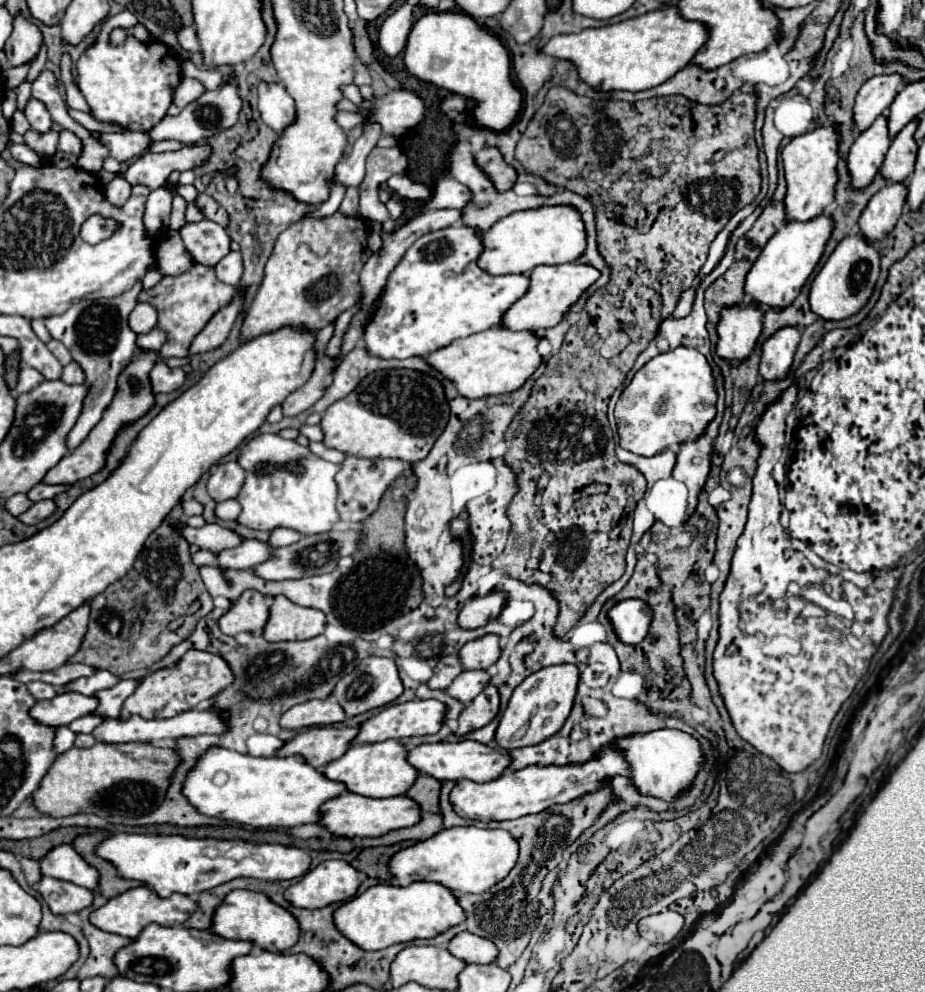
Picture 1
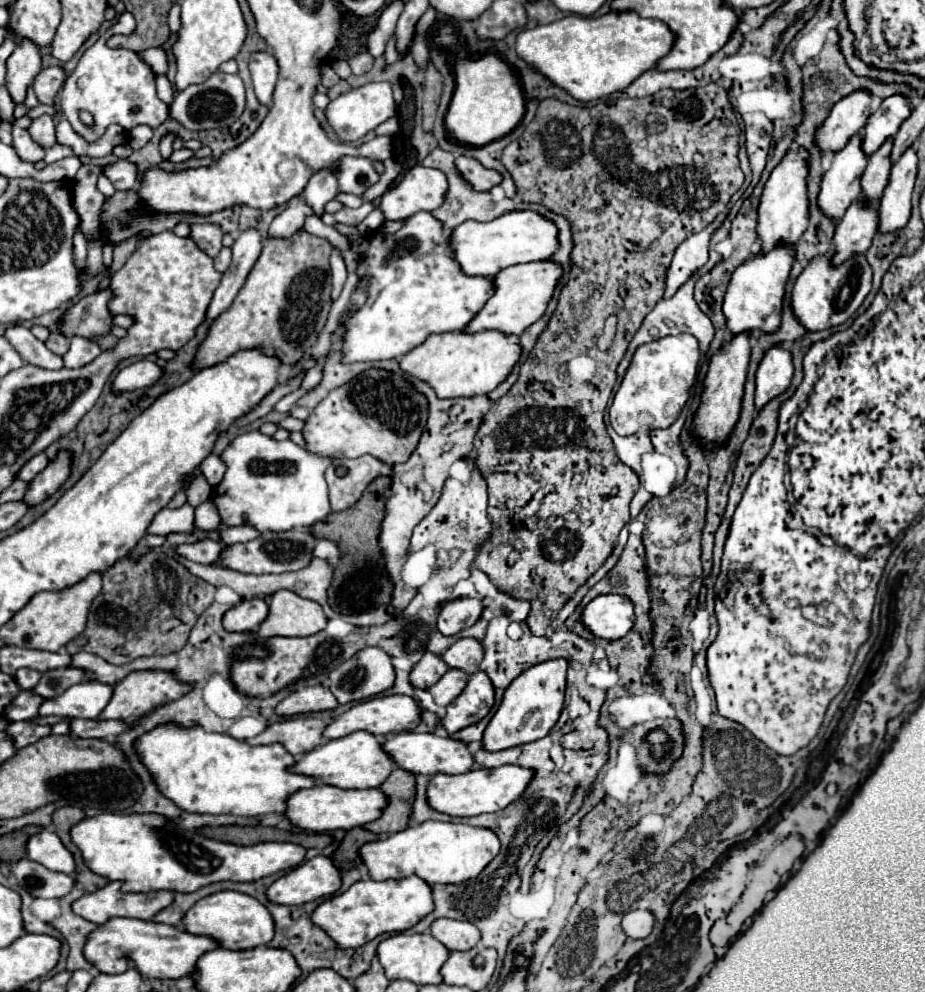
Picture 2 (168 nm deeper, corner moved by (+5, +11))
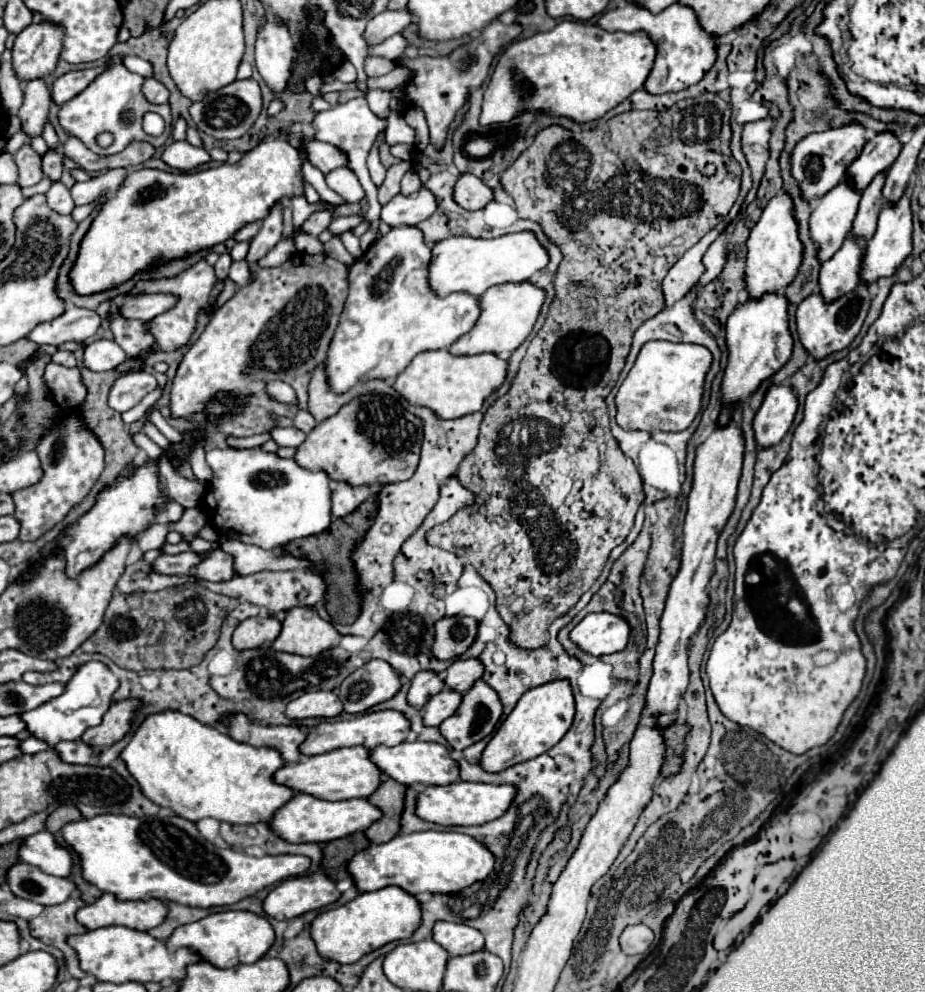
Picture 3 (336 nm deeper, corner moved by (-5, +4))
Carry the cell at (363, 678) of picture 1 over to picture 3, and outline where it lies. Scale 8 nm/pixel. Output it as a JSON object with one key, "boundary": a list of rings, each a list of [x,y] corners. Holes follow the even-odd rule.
{"boundary":[[[370,660],[340,684],[344,712],[360,714],[368,708],[390,700],[400,690],[400,676],[384,660]]]}

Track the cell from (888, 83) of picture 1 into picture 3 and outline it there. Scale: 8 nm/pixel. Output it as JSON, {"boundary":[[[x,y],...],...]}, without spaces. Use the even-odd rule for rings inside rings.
{"boundary":[[[844,124],[840,128],[830,128],[826,132],[806,136],[792,154],[792,174],[802,186],[802,194],[806,200],[826,194],[832,190],[840,180],[844,180],[848,166],[858,158],[862,146],[866,144],[866,128],[862,124]]]}

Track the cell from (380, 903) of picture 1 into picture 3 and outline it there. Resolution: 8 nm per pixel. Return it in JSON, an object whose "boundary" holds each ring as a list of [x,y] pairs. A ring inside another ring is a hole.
{"boundary":[[[386,886],[382,890],[362,892],[348,904],[318,914],[310,930],[322,958],[340,964],[354,964],[368,952],[374,952],[388,942],[412,938],[418,924],[422,924],[420,902],[398,886]]]}

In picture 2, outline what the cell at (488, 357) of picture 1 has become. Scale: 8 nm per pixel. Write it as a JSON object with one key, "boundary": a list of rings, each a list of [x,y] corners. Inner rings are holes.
{"boundary":[[[500,331],[480,333],[440,333],[430,335],[422,345],[400,359],[400,369],[420,381],[426,381],[440,399],[476,397],[496,389],[520,359],[520,345]]]}

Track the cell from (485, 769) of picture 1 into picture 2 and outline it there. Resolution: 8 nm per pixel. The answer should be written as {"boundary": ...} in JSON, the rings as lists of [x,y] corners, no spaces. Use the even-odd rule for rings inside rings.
{"boundary":[[[396,733],[392,739],[386,739],[382,743],[382,751],[392,757],[392,761],[400,767],[406,769],[414,775],[424,773],[424,775],[436,775],[436,773],[446,773],[446,775],[458,775],[466,773],[474,761],[472,755],[466,749],[466,743],[454,741],[450,737],[438,737],[434,733]]]}

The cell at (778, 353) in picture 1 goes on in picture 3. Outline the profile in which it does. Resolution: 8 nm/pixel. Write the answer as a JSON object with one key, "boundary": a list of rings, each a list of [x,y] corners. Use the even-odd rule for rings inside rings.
{"boundary":[[[778,384],[768,388],[766,398],[754,418],[758,448],[778,444],[788,432],[796,410],[798,398],[794,396],[794,392],[790,392],[790,384]]]}

